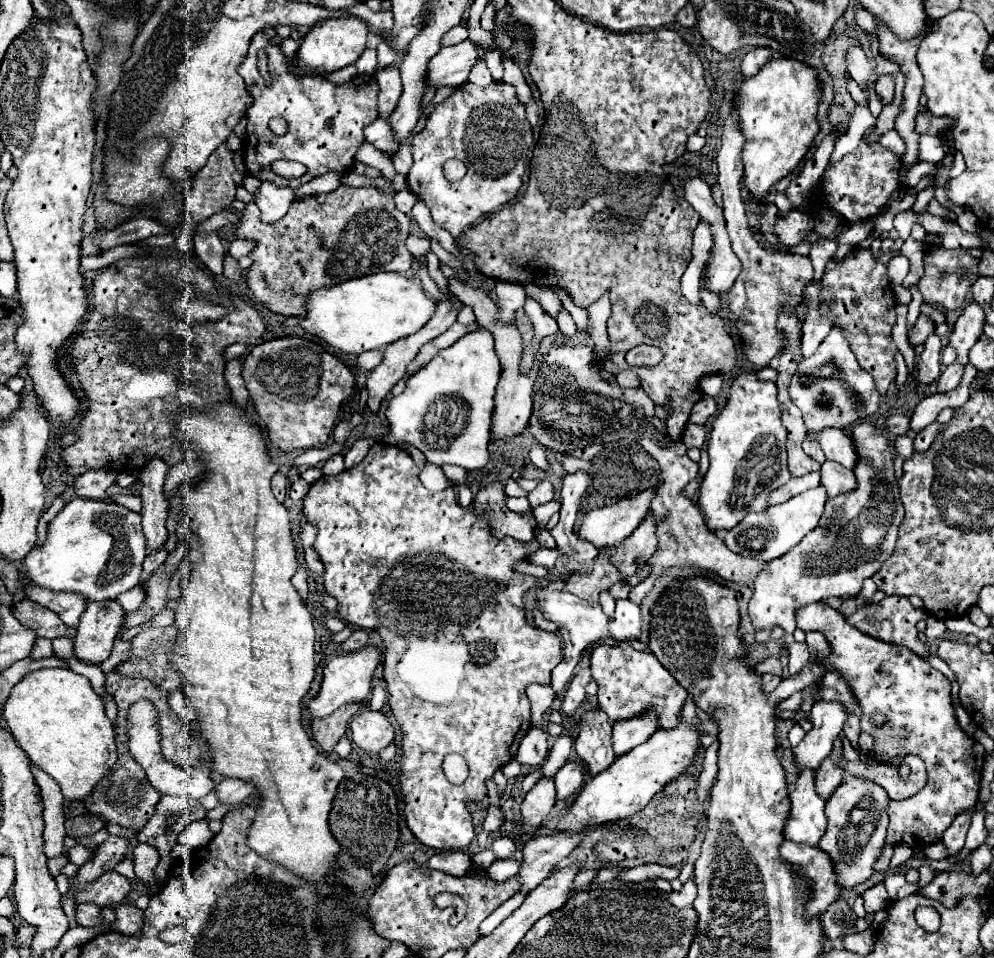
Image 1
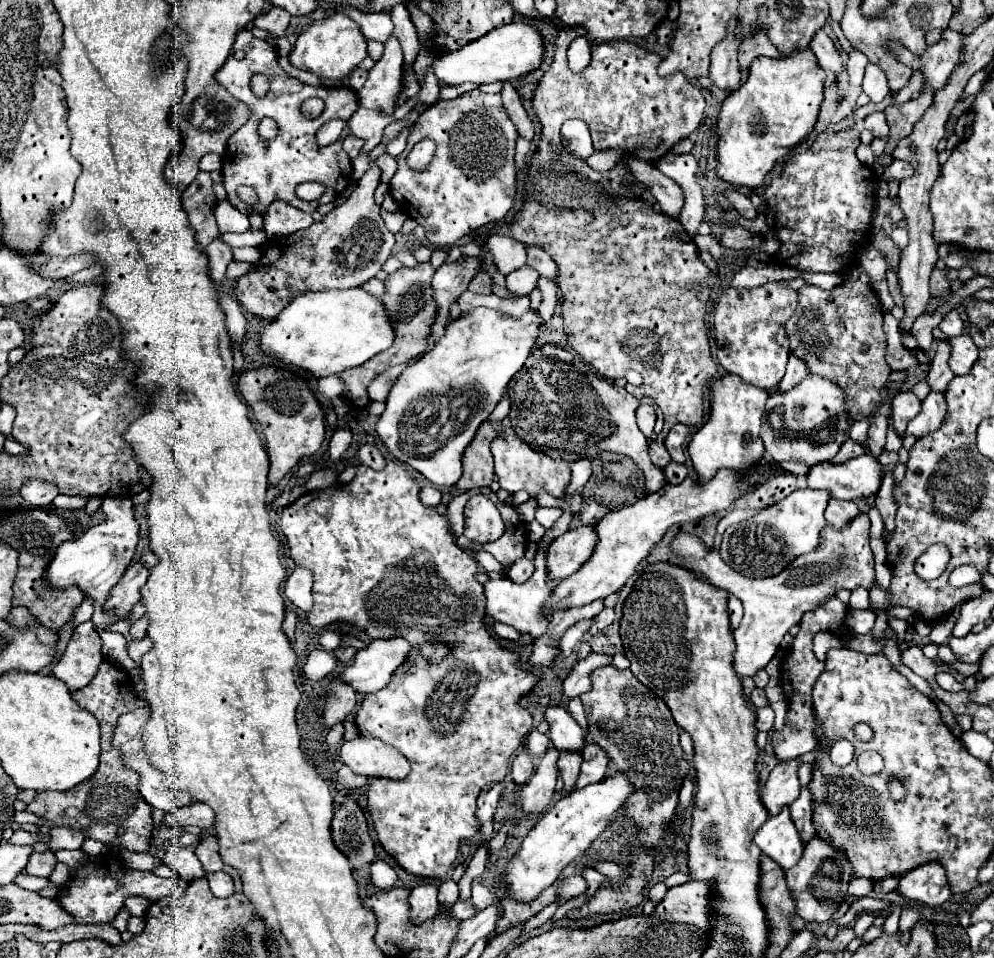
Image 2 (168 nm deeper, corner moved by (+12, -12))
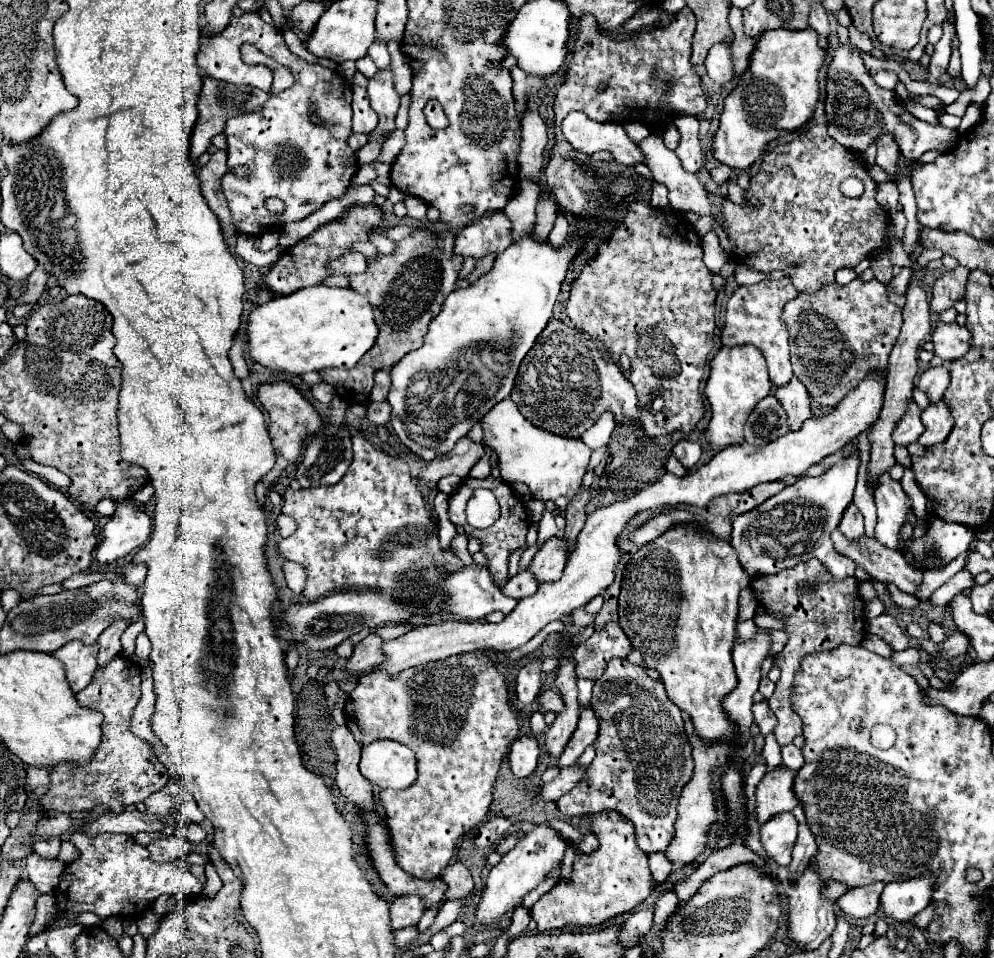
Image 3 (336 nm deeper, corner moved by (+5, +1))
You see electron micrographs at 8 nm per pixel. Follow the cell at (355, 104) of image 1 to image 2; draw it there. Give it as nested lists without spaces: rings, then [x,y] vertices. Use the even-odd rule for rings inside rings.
[[[242,29],[242,33],[236,33],[234,49],[244,49],[244,53],[246,53],[244,59],[238,61],[230,55],[228,61],[216,71],[216,81],[228,93],[232,93],[236,99],[250,105],[252,107],[252,117],[244,127],[240,127],[228,139],[228,147],[226,147],[226,153],[222,157],[222,183],[226,187],[228,201],[244,215],[250,215],[250,213],[264,215],[268,211],[268,205],[276,199],[286,201],[288,205],[292,205],[300,211],[306,211],[306,213],[316,211],[316,207],[320,207],[324,203],[332,203],[350,185],[352,163],[350,163],[348,155],[344,153],[344,149],[342,149],[342,137],[336,143],[328,145],[328,147],[318,147],[316,145],[316,131],[330,119],[348,121],[352,117],[352,113],[358,109],[356,93],[348,87],[312,87],[312,85],[300,83],[298,79],[290,77],[280,67],[276,47],[270,41],[256,39],[246,29]],[[254,73],[264,73],[270,79],[270,91],[262,99],[258,99],[250,91],[250,85],[248,85],[250,77]],[[318,95],[322,95],[322,101],[326,103],[326,109],[318,119],[306,119],[300,113],[300,103],[308,97],[318,97]],[[264,117],[272,117],[278,125],[278,135],[274,139],[262,139],[258,135],[258,125]],[[306,181],[318,181],[318,183],[326,185],[326,193],[322,195],[322,199],[308,203],[308,201],[302,201],[302,199],[296,197],[294,189],[300,183],[306,183]],[[238,185],[252,185],[256,189],[258,197],[260,197],[260,203],[256,207],[250,207],[250,205],[242,203],[236,197],[236,187]]]

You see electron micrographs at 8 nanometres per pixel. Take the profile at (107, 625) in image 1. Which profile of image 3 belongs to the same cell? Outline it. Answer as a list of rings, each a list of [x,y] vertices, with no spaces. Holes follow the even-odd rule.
[[[73,640],[53,652],[53,656],[67,668],[67,680],[73,692],[83,690],[91,682],[97,668],[97,652],[99,644],[85,644],[81,640]]]

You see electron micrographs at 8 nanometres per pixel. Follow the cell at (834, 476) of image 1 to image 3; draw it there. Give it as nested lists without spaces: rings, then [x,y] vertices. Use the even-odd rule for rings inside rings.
[[[851,502],[847,506],[847,510],[843,512],[839,530],[847,536],[847,538],[859,538],[863,536],[863,514],[857,510],[857,506]]]

